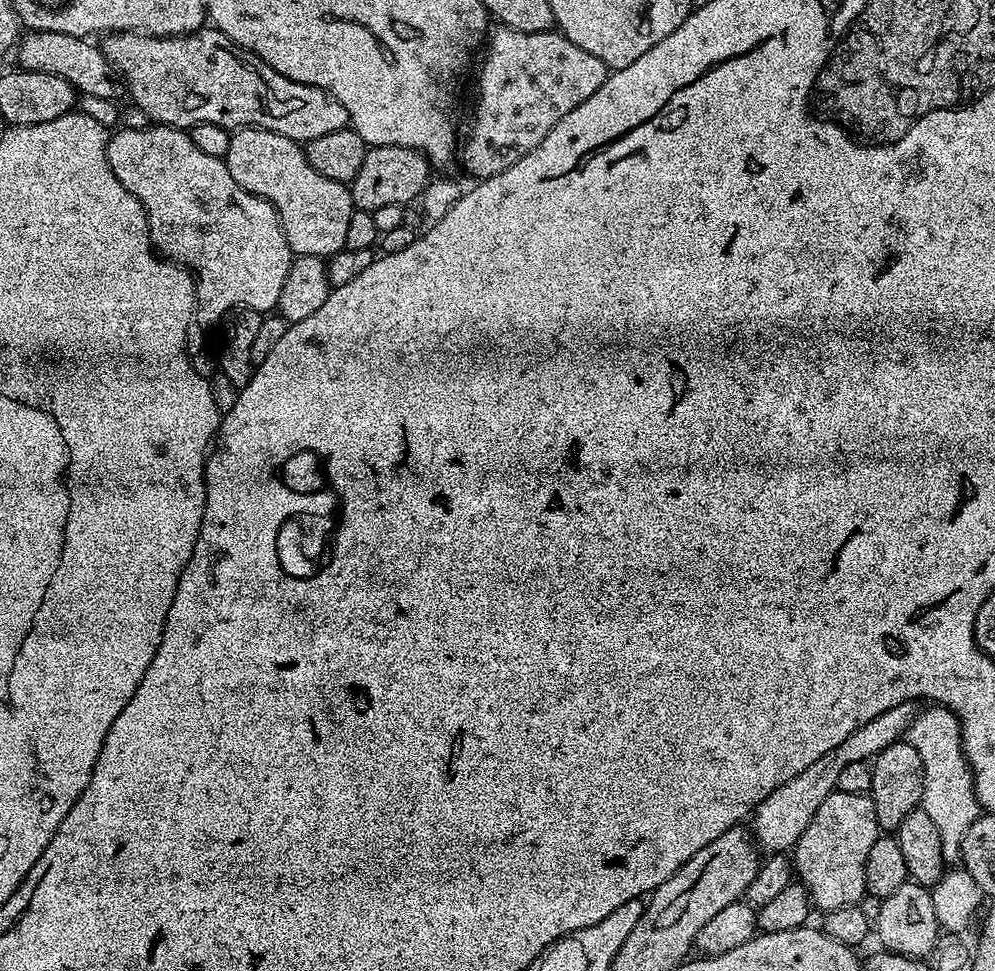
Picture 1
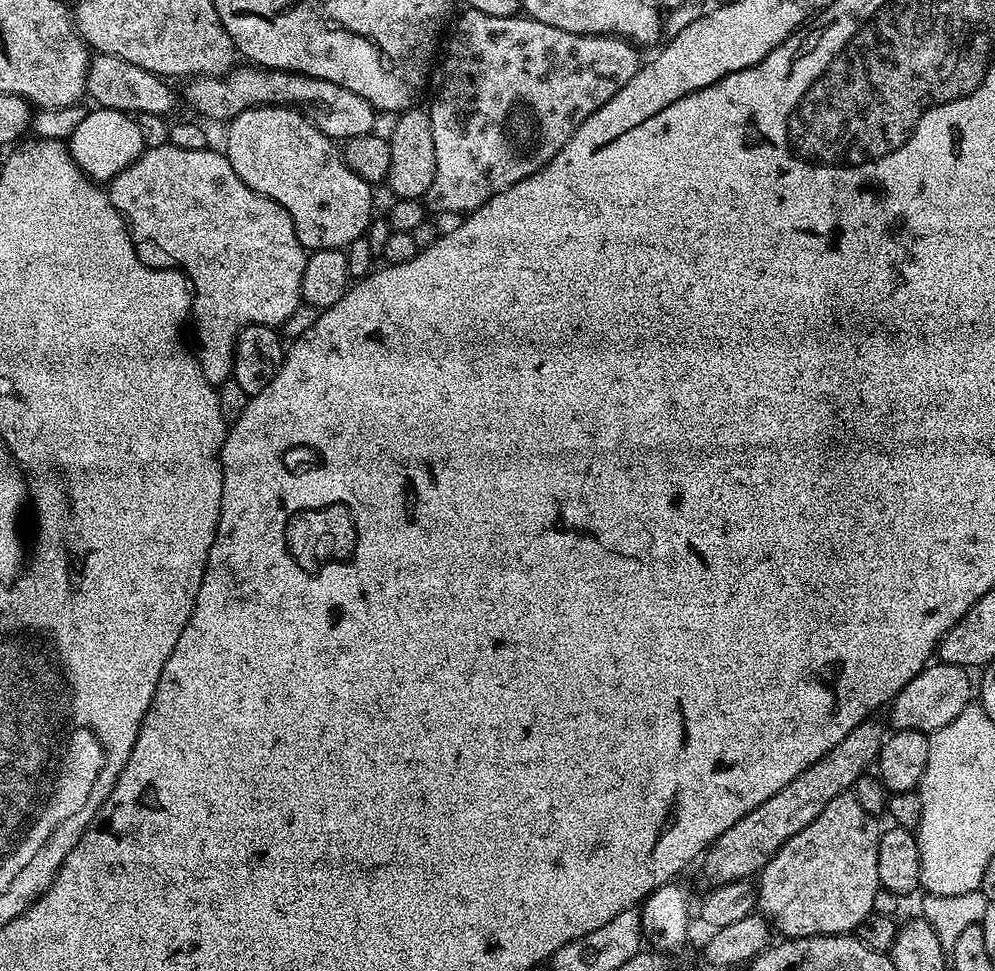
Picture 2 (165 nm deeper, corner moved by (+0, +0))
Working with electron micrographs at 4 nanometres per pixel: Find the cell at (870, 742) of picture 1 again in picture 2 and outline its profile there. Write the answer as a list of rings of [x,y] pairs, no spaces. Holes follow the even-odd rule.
[[[943,662],[933,663],[923,668],[913,680],[906,682],[906,686],[893,698],[892,728],[896,730],[918,730],[925,734],[937,732],[946,722],[954,722],[966,706],[974,700],[974,680],[967,671],[953,664]]]

